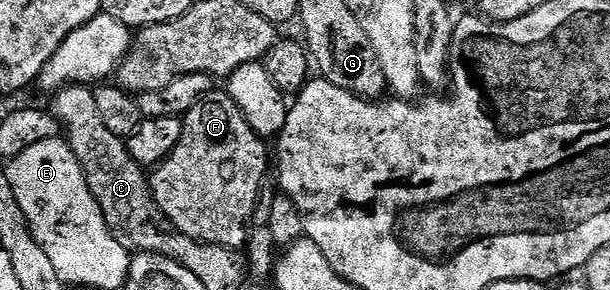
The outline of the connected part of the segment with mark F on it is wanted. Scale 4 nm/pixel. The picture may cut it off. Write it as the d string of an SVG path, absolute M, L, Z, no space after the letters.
M215 93L206 99L202 99L183 119L181 141L177 141L173 153L150 172L149 182L151 192L161 209L161 213L165 213L165 217L175 226L176 231L181 232L182 235L189 236L191 239L197 240L199 243L208 243L214 247L230 247L232 249L246 248L249 232L252 230L253 220L255 218L255 207L259 204L259 193L265 180L268 178L266 146L268 147L268 144L251 128L249 121L245 121L241 109L237 109L235 102L226 93L219 93L219 95Z

